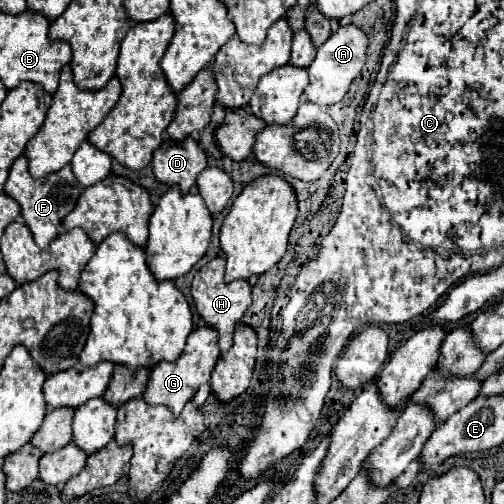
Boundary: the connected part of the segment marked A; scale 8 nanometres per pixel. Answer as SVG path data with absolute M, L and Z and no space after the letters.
M340 26L318 50L314 62L308 68L310 84L304 90L306 100L318 106L332 106L344 98L352 80L362 72L366 64L366 50L368 50L368 36L358 26Z

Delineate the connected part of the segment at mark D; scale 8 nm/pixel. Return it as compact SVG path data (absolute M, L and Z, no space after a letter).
M188 136L182 142L166 140L154 152L152 170L158 182L180 186L182 194L188 194L196 186L196 176L206 168L206 154L202 148Z

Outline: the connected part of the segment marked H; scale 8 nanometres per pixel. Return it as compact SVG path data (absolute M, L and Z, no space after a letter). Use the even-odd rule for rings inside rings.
M224 256L210 260L204 268L198 270L198 274L194 276L192 286L190 286L190 294L194 298L196 312L206 322L206 326L218 330L218 346L222 352L232 346L234 326L240 322L240 318L244 316L244 312L248 310L248 306L252 302L252 288L248 282L236 280L236 282L224 284L224 264L226 264Z

